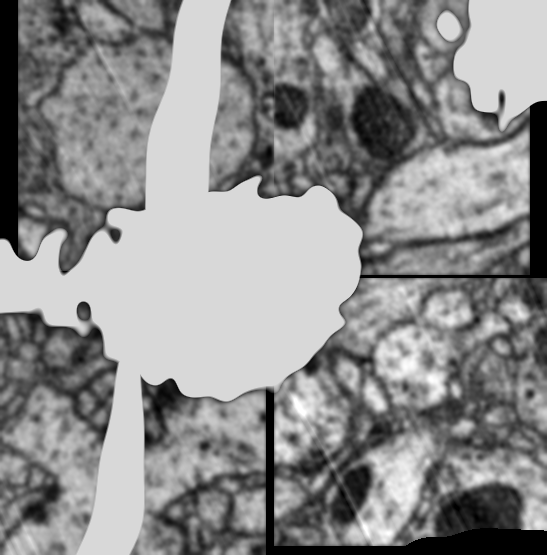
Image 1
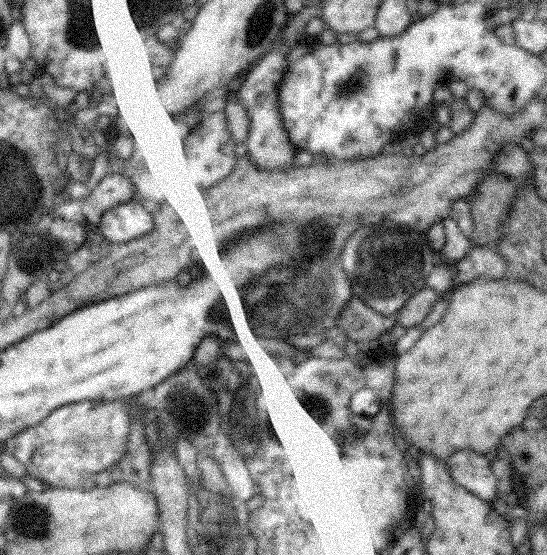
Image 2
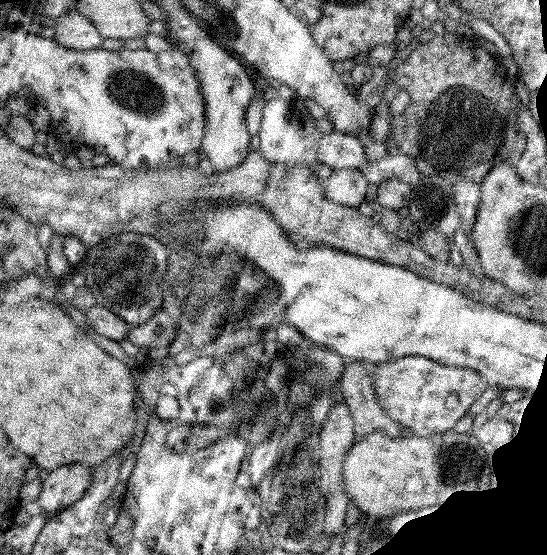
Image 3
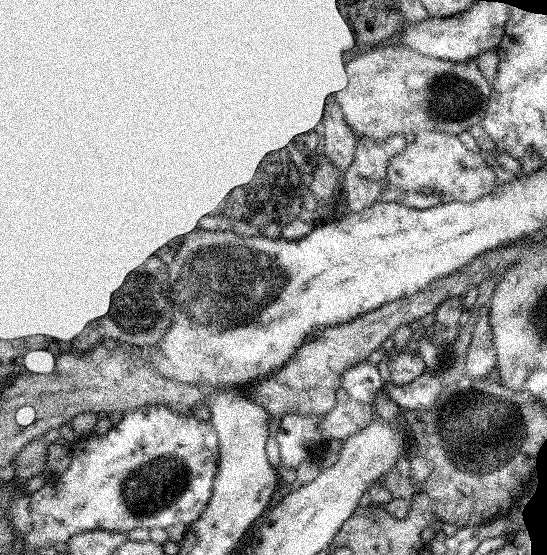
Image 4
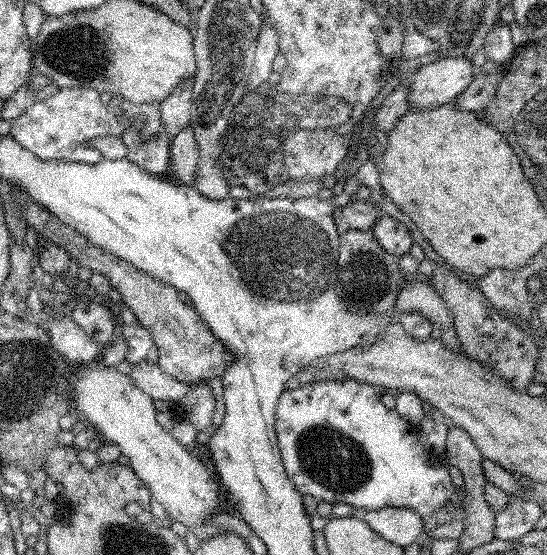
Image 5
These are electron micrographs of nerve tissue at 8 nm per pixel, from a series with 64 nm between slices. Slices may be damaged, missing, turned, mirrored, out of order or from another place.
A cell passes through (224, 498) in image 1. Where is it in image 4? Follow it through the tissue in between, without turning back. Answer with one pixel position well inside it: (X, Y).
(89, 549)

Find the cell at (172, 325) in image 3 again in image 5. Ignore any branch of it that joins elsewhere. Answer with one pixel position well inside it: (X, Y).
(357, 215)

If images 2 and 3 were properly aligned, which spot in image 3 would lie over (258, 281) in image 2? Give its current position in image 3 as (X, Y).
(242, 268)

